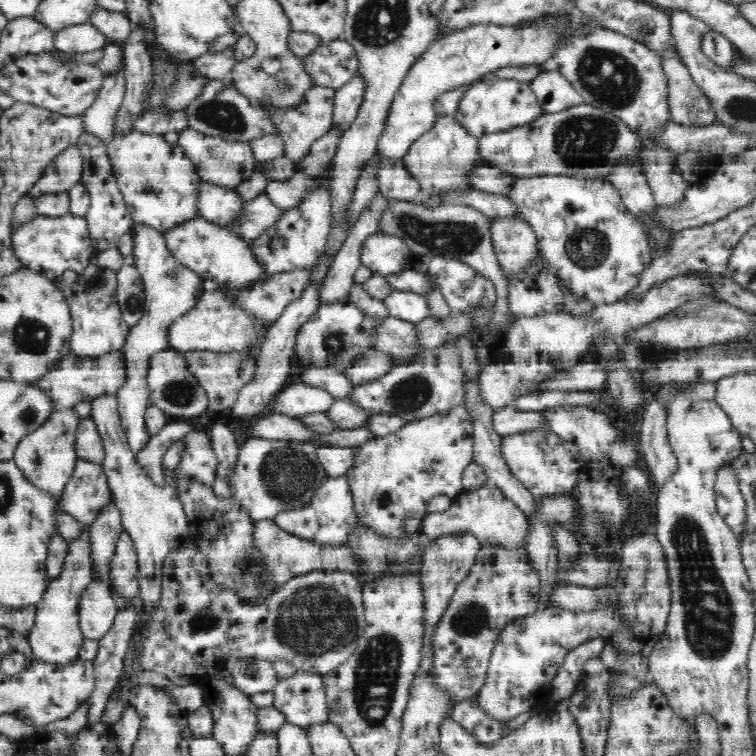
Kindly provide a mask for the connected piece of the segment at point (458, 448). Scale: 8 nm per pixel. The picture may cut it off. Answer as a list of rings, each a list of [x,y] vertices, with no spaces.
[[[464,402],[452,407],[448,412],[430,418],[409,422],[396,434],[379,437],[358,449],[358,462],[350,474],[346,474],[360,525],[372,531],[372,535],[388,545],[404,545],[417,537],[422,537],[424,518],[430,514],[428,506],[440,496],[454,500],[463,494],[462,478],[468,466],[475,462],[472,446],[474,436],[472,407]]]

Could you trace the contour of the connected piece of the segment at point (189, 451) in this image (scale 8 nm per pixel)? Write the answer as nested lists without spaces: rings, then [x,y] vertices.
[[[191,430],[184,436],[182,443],[185,445],[182,464],[180,464],[182,473],[191,479],[212,486],[213,480],[217,477],[217,460],[211,449],[210,438],[204,431]]]

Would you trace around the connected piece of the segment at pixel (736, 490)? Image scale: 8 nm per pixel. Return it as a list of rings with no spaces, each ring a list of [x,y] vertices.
[[[732,465],[720,468],[715,482],[717,513],[724,523],[731,528],[744,524],[746,499],[740,491],[738,469]]]

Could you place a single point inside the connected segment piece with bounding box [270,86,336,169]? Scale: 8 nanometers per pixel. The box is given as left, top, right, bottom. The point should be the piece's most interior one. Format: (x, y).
(299, 129)

